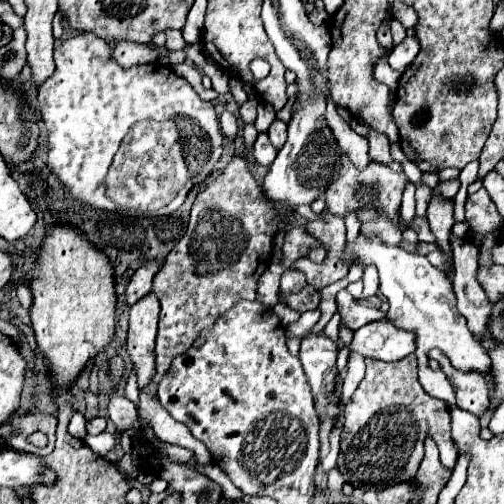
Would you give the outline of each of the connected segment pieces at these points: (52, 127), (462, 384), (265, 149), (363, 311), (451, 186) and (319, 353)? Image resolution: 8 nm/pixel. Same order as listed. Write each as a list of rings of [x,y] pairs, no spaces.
[[[81,32],[77,36],[71,36],[55,48],[55,74],[39,88],[37,112],[49,132],[47,166],[57,176],[57,180],[67,186],[75,200],[97,210],[115,212],[115,204],[107,202],[107,196],[103,194],[103,174],[107,174],[107,166],[111,166],[111,154],[115,154],[115,150],[119,148],[123,134],[127,134],[127,130],[131,128],[131,122],[127,120],[139,122],[143,118],[155,118],[161,122],[163,118],[173,118],[175,114],[187,114],[199,120],[199,126],[203,126],[203,132],[209,138],[211,166],[217,164],[223,152],[223,134],[211,102],[203,102],[185,78],[179,78],[169,66],[161,62],[131,66],[129,70],[121,68],[113,60],[109,44],[93,32]]]
[[[437,348],[431,350],[429,358],[435,358],[441,364],[441,370],[445,372],[451,386],[455,388],[457,406],[461,410],[469,410],[477,416],[489,408],[489,382],[481,372],[457,370],[455,366],[451,366],[449,358]]]
[[[258,133],[253,148],[253,154],[257,162],[263,166],[271,166],[277,156],[277,150],[270,143],[268,134]]]
[[[341,290],[336,295],[336,304],[341,318],[347,318],[347,324],[353,330],[357,330],[359,326],[363,326],[367,322],[381,320],[386,317],[385,313],[380,309],[367,307],[357,302],[357,300],[353,300],[347,290]]]
[[[459,179],[439,182],[433,189],[433,194],[441,194],[443,198],[453,199],[460,188]]]
[[[311,334],[301,340],[299,358],[311,386],[313,398],[317,402],[319,418],[335,418],[339,414],[337,400],[335,400],[335,358],[337,358],[337,344],[319,334]]]

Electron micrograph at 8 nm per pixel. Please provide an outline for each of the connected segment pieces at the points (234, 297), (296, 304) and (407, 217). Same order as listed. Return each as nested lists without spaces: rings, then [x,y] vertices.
[[[235,156],[223,174],[197,194],[185,236],[167,254],[153,278],[153,292],[161,302],[161,318],[155,346],[155,374],[139,394],[139,418],[147,422],[163,442],[195,452],[197,464],[201,466],[213,464],[211,452],[185,424],[175,422],[175,418],[161,408],[157,388],[171,360],[183,354],[201,330],[213,328],[217,318],[237,302],[255,300],[257,280],[271,260],[271,226],[267,226],[263,214],[267,214],[267,206],[263,206],[263,198],[259,198],[259,184],[251,176],[245,158]]]
[[[305,286],[299,294],[287,296],[287,298],[281,300],[281,302],[285,302],[285,304],[291,306],[291,308],[295,308],[297,312],[307,312],[307,310],[315,310],[315,308],[319,306],[319,300],[321,300],[319,292],[317,292],[313,286]]]
[[[409,182],[407,184],[401,201],[400,214],[405,221],[411,221],[415,216],[416,200],[415,200],[416,187]]]

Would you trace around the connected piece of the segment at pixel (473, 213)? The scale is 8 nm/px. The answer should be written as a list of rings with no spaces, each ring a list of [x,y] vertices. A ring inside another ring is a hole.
[[[485,188],[477,190],[475,194],[469,194],[465,202],[465,218],[469,222],[469,228],[473,232],[493,232],[503,226],[503,220]]]

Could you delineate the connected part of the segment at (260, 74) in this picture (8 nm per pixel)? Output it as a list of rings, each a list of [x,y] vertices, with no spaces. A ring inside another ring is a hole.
[[[257,58],[249,65],[255,80],[265,78],[270,72],[270,65],[265,59]]]

